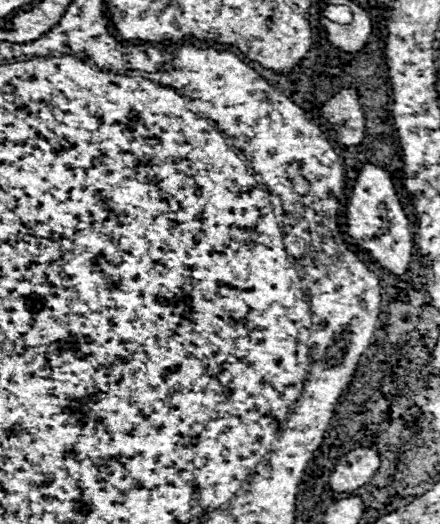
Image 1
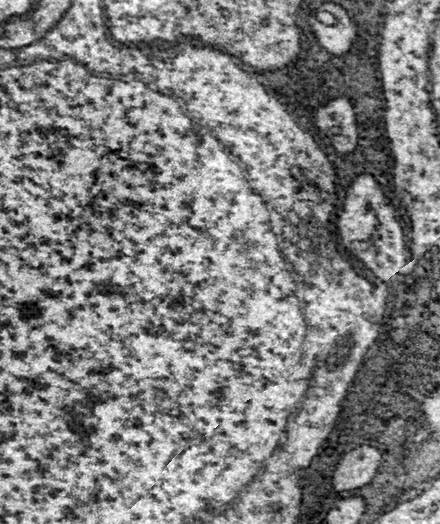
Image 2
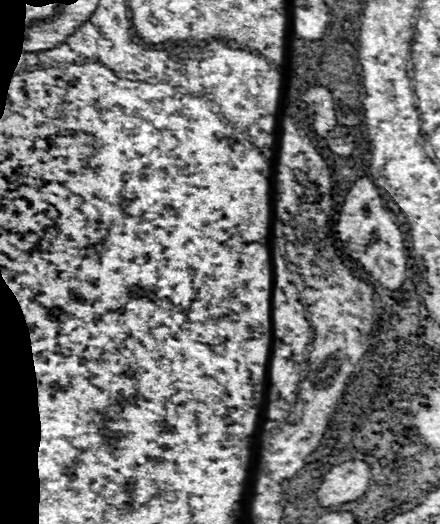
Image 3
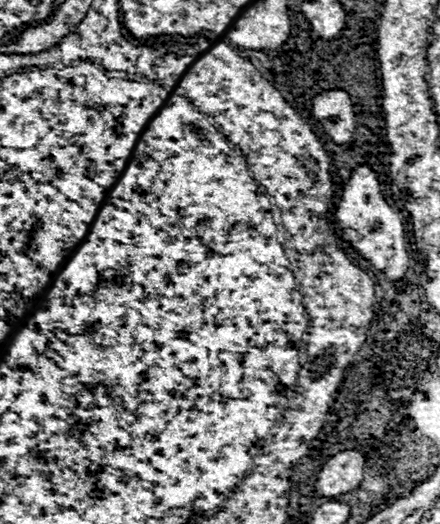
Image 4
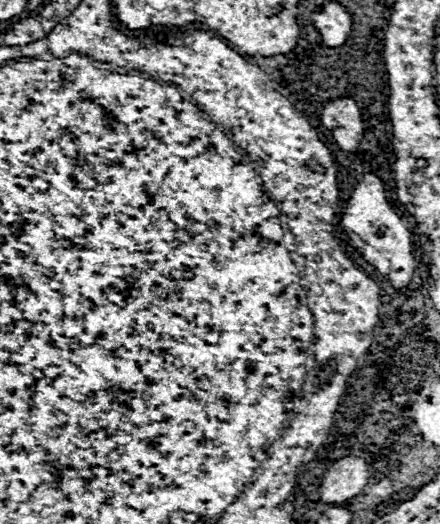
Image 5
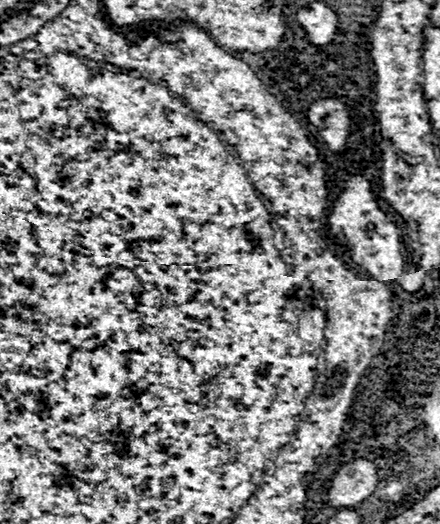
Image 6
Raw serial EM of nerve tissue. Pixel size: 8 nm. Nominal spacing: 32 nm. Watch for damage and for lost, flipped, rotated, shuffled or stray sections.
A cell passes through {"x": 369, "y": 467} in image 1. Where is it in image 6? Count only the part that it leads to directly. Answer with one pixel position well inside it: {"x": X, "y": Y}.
{"x": 357, "y": 481}

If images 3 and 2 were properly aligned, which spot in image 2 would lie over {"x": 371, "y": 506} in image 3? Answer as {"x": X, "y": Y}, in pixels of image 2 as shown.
{"x": 378, "y": 493}

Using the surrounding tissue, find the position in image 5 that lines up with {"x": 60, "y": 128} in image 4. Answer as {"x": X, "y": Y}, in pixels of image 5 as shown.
{"x": 50, "y": 120}

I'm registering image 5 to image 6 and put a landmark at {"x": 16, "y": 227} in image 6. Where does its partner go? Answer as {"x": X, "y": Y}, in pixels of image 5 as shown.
{"x": 5, "y": 225}

